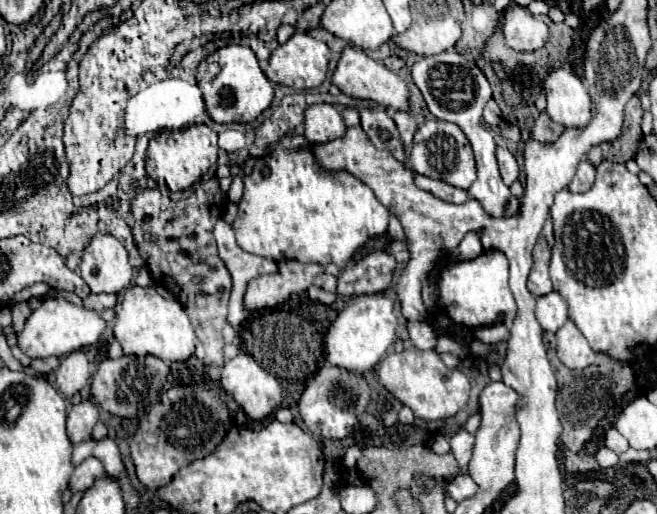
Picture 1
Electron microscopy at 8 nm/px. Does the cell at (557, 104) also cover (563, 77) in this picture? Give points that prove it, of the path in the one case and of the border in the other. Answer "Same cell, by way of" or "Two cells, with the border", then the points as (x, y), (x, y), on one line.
Same cell, by way of (560, 91)

